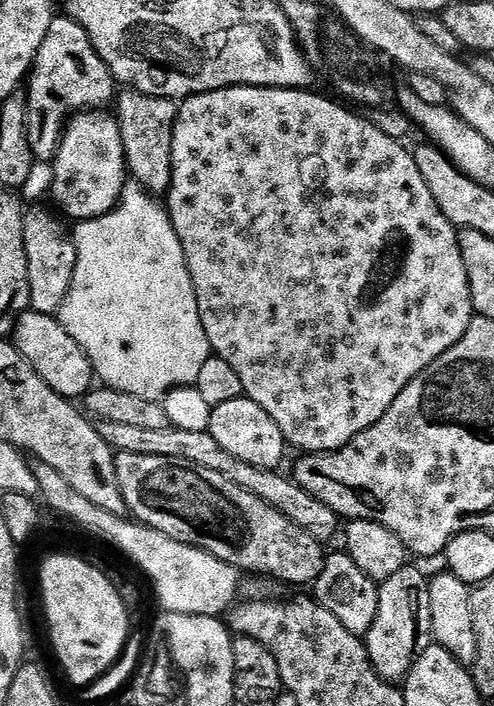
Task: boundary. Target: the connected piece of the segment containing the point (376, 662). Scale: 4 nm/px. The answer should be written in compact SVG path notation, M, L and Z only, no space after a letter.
M403 566L392 577L381 583L378 588L378 604L376 617L368 632L363 637L366 655L373 672L385 682L400 682L408 674L408 667L418 651L416 635L422 632L422 589L425 587L425 577L420 576L415 566Z

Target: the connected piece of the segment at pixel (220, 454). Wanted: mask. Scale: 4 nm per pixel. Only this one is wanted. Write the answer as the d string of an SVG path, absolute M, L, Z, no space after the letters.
M126 426L122 429L124 435L123 451L142 453L147 456L166 456L172 459L185 460L190 464L200 465L204 469L214 470L224 475L228 481L242 486L247 492L262 498L268 505L274 506L280 513L286 515L295 525L307 531L321 544L326 544L335 534L337 537L340 528L340 518L330 511L324 503L318 502L308 492L302 490L293 479L280 476L281 473L273 469L254 467L234 459L228 451L222 450L218 442L207 431L184 431L175 428L140 428Z

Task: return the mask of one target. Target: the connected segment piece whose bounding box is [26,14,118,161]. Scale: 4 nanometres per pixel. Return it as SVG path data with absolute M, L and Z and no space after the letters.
M67 14L53 15L50 30L46 30L46 38L42 38L42 46L38 50L36 60L32 63L31 73L26 80L26 103L28 106L26 130L28 131L28 141L33 157L37 161L51 161L56 155L60 138L64 134L70 117L78 112L100 110L111 105L117 88L118 84L111 70L106 66L106 62L102 62L102 58L94 50L86 30L82 30L80 23Z

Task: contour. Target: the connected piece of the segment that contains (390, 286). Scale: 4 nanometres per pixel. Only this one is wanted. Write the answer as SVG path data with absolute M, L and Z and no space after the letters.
M241 86L238 88L219 88L213 92L204 92L200 96L189 96L179 105L176 124L172 127L172 166L170 179L166 185L166 193L168 192L166 211L172 219L172 225L180 239L180 245L184 251L184 260L188 263L188 273L192 279L192 285L196 287L200 321L208 339L209 349L232 367L234 374L244 387L243 395L247 399L253 400L258 406L262 406L262 410L266 410L266 414L270 414L270 418L274 418L276 425L284 431L285 441L291 447L293 444L296 448L304 448L300 450L305 453L323 454L343 448L358 433L367 432L373 424L377 424L388 413L388 408L395 402L396 395L421 370L430 366L430 362L434 362L442 353L450 350L450 346L454 346L454 342L458 342L462 338L462 334L468 329L473 311L468 298L468 276L464 273L464 260L460 257L457 233L454 231L453 224L441 214L440 207L436 205L436 199L432 196L432 191L426 186L413 153L408 153L394 137L387 136L382 129L375 128L370 121L355 116L355 114L360 114L352 111L349 107L343 106L335 99L332 99L333 101L327 100L326 97L319 96L318 93L312 91L298 88L250 88Z

